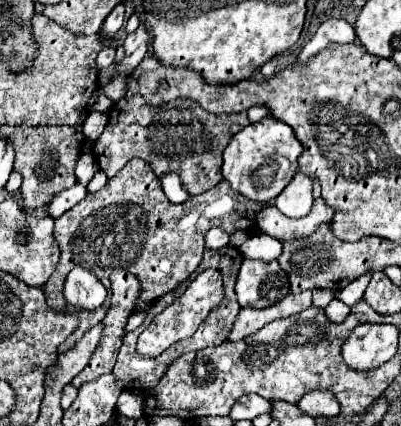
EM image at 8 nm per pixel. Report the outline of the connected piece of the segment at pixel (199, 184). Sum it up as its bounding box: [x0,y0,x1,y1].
[94,95,248,193]

